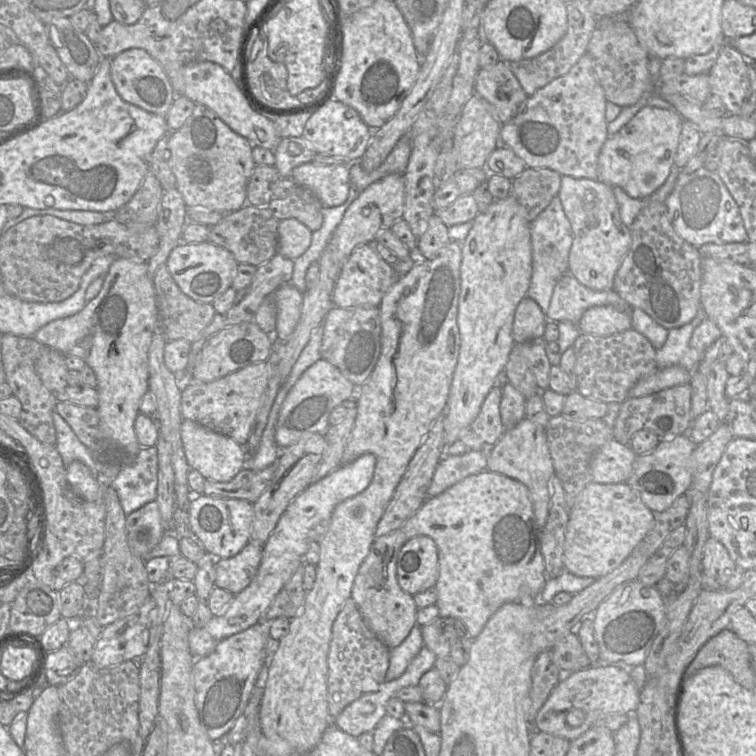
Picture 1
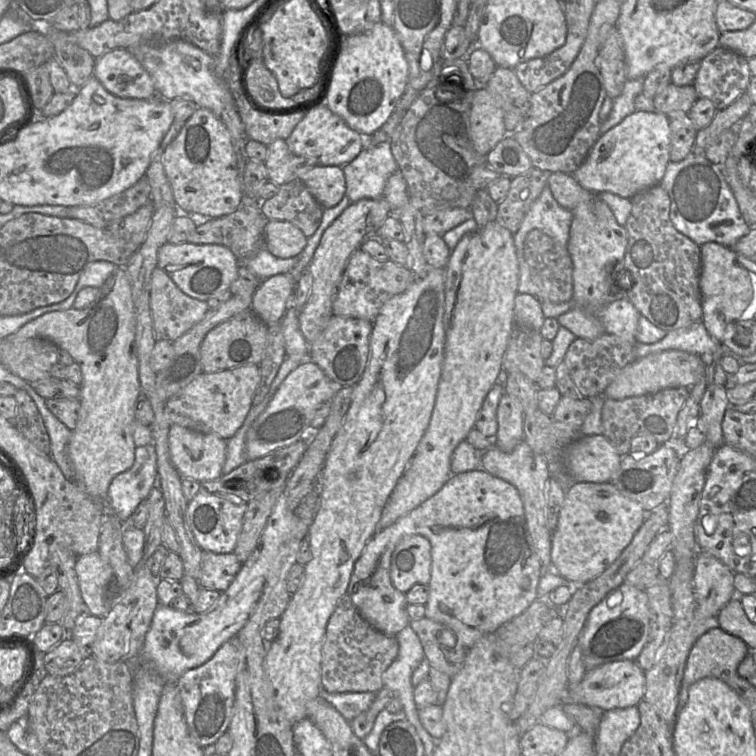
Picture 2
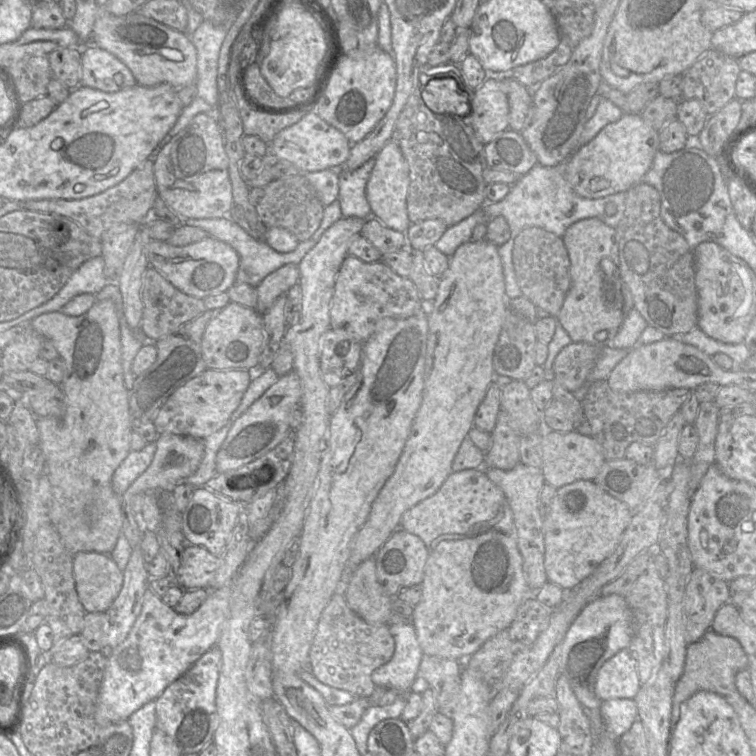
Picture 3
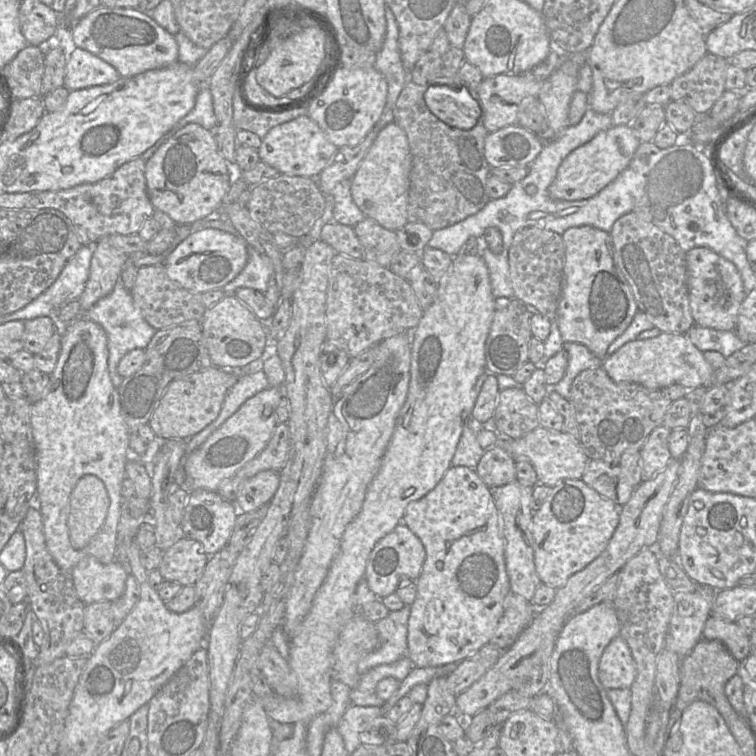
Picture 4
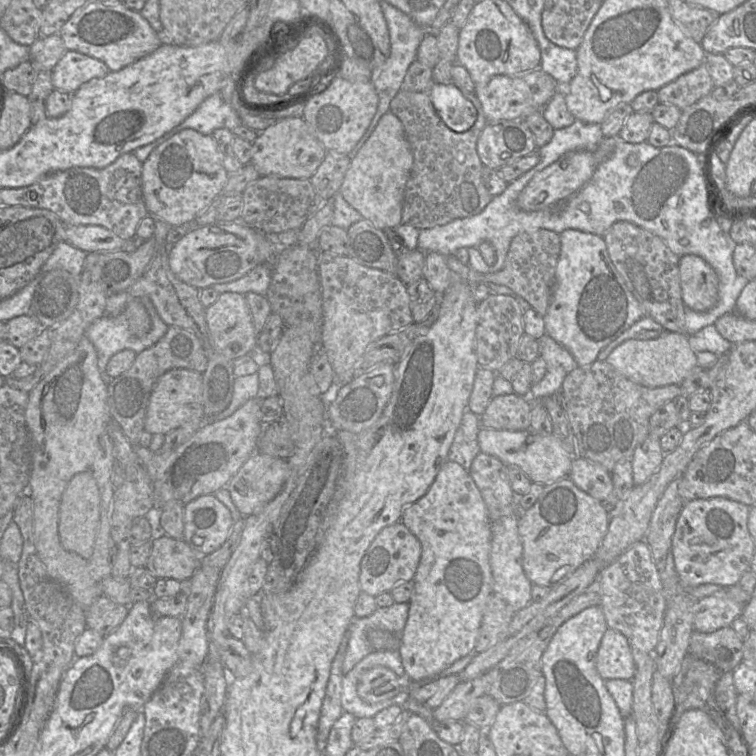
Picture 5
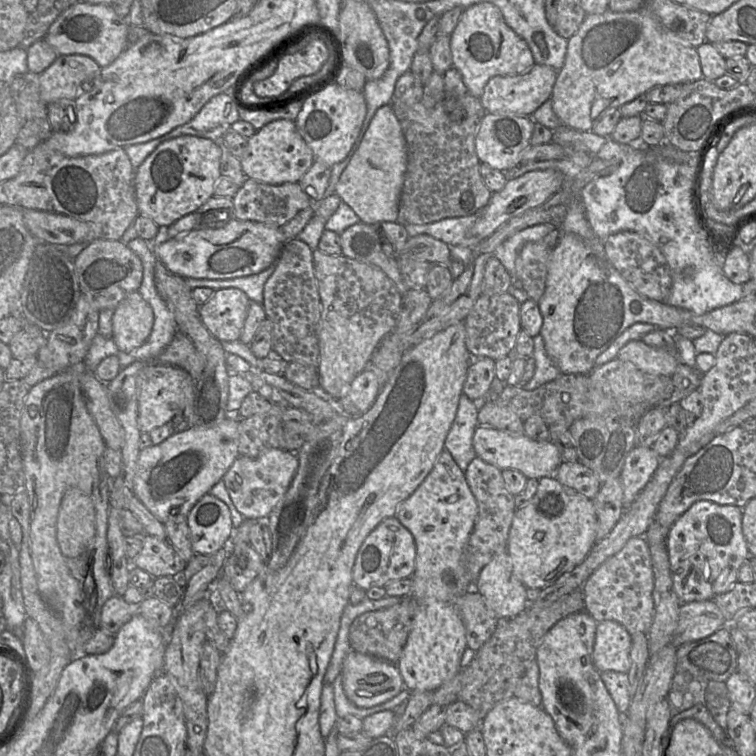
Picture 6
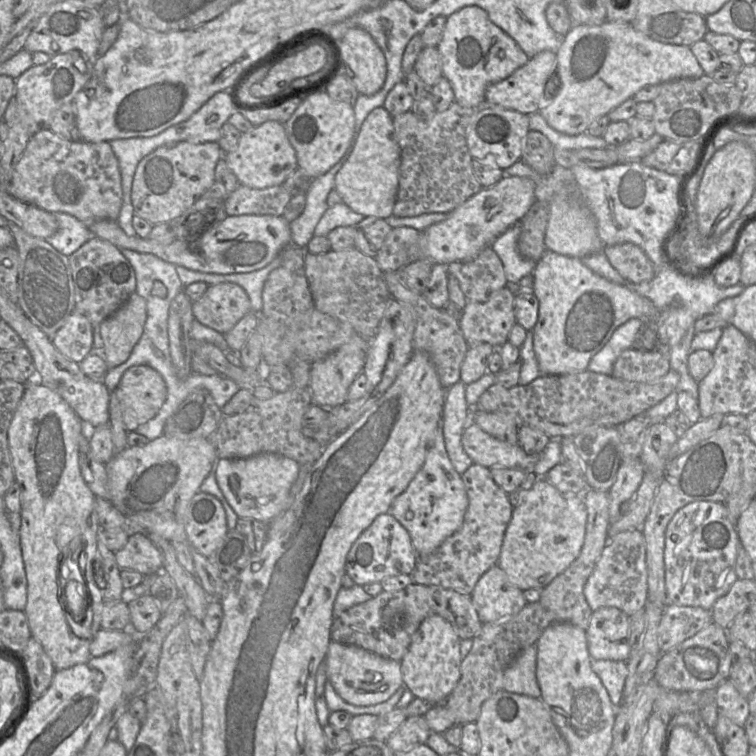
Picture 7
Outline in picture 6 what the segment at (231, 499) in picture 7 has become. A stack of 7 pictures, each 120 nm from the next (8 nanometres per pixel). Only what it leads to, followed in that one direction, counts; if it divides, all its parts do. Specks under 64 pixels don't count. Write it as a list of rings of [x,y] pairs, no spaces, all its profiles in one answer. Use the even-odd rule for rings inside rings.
[[[269,449],[256,457],[239,456],[222,480],[237,511],[244,519],[266,520],[286,494],[298,468],[296,453]]]

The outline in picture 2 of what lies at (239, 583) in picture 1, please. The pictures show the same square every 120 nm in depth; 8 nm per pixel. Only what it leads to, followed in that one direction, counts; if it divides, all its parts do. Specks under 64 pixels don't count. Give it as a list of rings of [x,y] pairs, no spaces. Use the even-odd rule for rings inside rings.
[[[202,552],[200,575],[197,579],[201,588],[224,592],[240,571],[242,563],[231,553]]]

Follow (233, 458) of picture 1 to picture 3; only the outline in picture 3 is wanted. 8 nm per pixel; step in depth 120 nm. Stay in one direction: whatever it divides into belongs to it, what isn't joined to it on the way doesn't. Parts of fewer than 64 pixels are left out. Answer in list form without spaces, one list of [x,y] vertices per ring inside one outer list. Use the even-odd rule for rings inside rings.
[[[160,434],[155,443],[157,450],[152,463],[123,494],[121,497],[122,503],[130,502],[132,497],[137,494],[155,492],[160,495],[160,491],[173,492],[178,484],[184,484],[185,479],[196,472],[205,452],[203,439],[196,439],[190,436]]]

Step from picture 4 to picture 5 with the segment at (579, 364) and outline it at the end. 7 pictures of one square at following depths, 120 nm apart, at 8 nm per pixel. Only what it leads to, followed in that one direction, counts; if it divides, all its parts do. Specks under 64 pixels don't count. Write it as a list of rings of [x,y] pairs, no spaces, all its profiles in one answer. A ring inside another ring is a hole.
[[[544,333],[538,343],[539,356],[546,363],[546,373],[543,379],[532,385],[529,393],[523,396],[532,403],[546,397],[558,396],[565,378],[578,368],[571,353],[549,335]]]

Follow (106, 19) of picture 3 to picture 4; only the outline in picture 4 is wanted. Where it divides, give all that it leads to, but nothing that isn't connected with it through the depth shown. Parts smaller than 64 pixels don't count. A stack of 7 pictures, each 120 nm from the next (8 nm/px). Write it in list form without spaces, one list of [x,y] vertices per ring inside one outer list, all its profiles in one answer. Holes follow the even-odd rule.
[[[101,5],[72,24],[72,38],[78,48],[108,62],[125,78],[178,61],[178,45],[174,36],[162,28],[150,16],[150,12],[141,9]]]

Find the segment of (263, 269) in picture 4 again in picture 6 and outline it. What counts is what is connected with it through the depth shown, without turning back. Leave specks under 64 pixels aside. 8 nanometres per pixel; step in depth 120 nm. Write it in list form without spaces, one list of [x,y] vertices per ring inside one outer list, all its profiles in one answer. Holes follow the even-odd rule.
[[[273,264],[257,274],[233,279],[184,279],[187,285],[192,289],[197,287],[206,287],[216,291],[225,288],[238,288],[247,295],[249,300],[255,301],[263,305],[264,286],[274,270],[275,265]]]

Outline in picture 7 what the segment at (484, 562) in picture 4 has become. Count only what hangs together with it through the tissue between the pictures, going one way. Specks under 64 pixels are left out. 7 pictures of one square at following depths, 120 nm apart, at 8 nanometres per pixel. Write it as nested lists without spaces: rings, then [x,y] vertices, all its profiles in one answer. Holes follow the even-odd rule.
[[[441,421],[424,464],[406,490],[393,500],[388,512],[408,531],[418,556],[424,556],[435,551],[462,526],[467,508],[468,496],[462,475],[455,470],[449,459]],[[430,615],[421,622],[400,661],[404,686],[409,688],[415,698],[434,705],[446,701],[461,675],[460,641],[452,625],[439,615]]]

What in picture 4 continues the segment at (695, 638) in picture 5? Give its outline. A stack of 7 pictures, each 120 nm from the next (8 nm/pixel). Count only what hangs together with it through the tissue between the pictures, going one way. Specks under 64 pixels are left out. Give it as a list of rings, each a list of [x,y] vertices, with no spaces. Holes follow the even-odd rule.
[[[710,616],[703,629],[703,639],[720,641],[739,662],[751,654],[749,635],[736,622]]]

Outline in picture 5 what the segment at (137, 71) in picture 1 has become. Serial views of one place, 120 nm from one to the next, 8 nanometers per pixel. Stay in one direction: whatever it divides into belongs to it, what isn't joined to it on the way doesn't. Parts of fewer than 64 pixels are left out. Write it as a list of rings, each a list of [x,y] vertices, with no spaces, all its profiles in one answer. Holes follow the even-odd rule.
[[[67,50],[52,69],[52,84],[55,90],[73,94],[82,85],[110,72],[108,66],[94,57],[75,50]]]

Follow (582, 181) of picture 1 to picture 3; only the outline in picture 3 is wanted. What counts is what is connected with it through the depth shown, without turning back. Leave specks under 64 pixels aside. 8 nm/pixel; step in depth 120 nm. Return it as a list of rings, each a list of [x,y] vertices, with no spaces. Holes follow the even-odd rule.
[[[596,217],[586,218],[570,225],[562,240],[570,260],[570,288],[555,318],[572,342],[609,347],[609,341],[634,307],[629,288],[621,278],[616,230]],[[603,259],[612,260],[603,266],[607,275],[600,268]]]

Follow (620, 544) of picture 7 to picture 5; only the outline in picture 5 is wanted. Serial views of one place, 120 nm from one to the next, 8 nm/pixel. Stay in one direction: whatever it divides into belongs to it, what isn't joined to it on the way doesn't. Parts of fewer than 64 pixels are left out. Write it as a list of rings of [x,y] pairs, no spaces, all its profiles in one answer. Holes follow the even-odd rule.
[[[645,540],[625,550],[615,561],[604,566],[598,575],[601,607],[608,627],[621,632],[628,640],[635,666],[643,665],[653,655],[659,640],[667,599],[657,567]]]

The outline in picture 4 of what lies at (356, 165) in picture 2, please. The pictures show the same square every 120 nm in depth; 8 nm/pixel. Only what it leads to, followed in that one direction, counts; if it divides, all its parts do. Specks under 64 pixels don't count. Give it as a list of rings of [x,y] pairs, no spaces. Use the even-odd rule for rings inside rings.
[[[351,179],[336,184],[331,192],[333,197],[333,221],[354,227],[366,218],[366,215],[355,204],[351,195]]]

